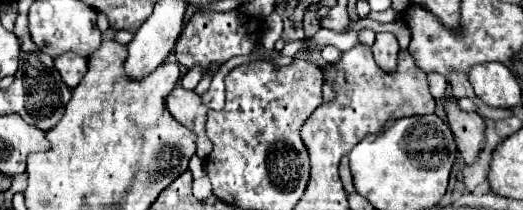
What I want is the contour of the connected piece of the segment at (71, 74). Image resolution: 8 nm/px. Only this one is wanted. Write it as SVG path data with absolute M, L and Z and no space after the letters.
M65 52L63 56L55 58L55 68L63 76L63 82L69 88L75 88L79 84L79 80L87 72L87 58L81 58L81 56L73 54L73 52Z

